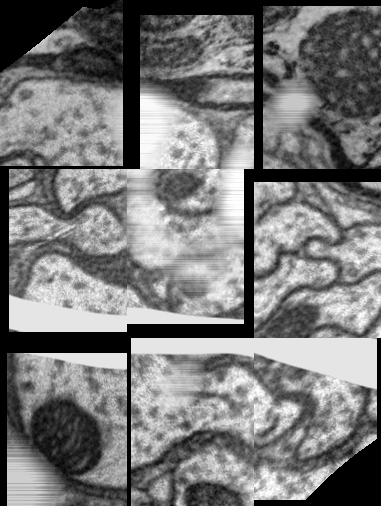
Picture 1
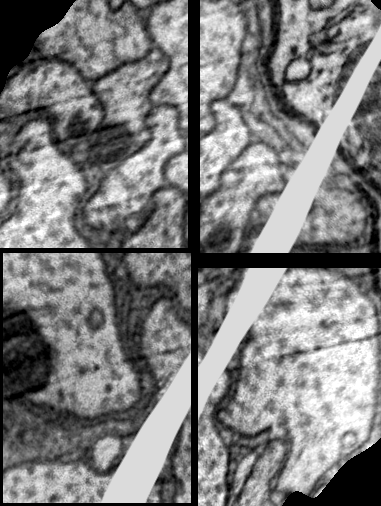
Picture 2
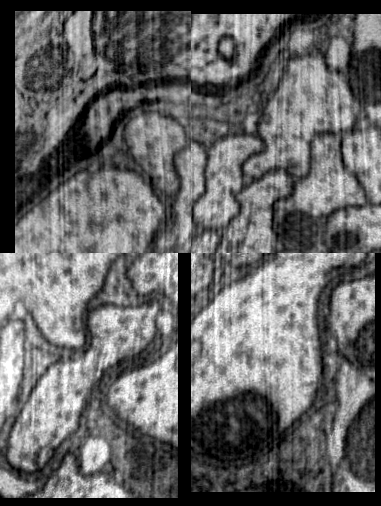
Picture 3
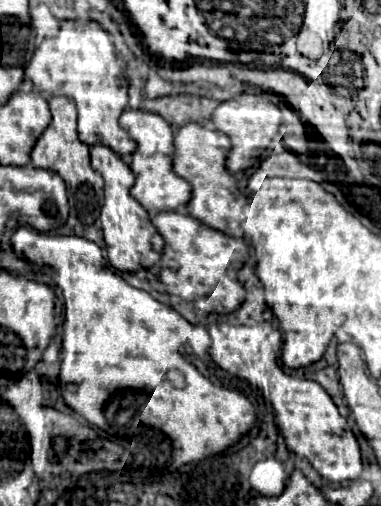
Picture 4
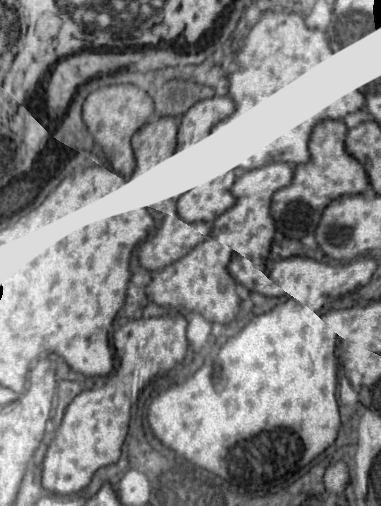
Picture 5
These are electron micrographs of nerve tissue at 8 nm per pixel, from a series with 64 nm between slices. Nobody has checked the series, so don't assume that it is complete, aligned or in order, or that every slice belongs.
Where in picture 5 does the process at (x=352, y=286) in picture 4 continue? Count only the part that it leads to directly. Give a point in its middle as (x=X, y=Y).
(x=64, y=292)

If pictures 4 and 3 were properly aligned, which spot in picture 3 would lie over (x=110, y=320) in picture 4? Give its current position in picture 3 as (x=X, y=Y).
(x=265, y=311)

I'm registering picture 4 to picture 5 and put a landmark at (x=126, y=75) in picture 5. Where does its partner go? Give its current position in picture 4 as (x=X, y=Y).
(x=240, y=88)

